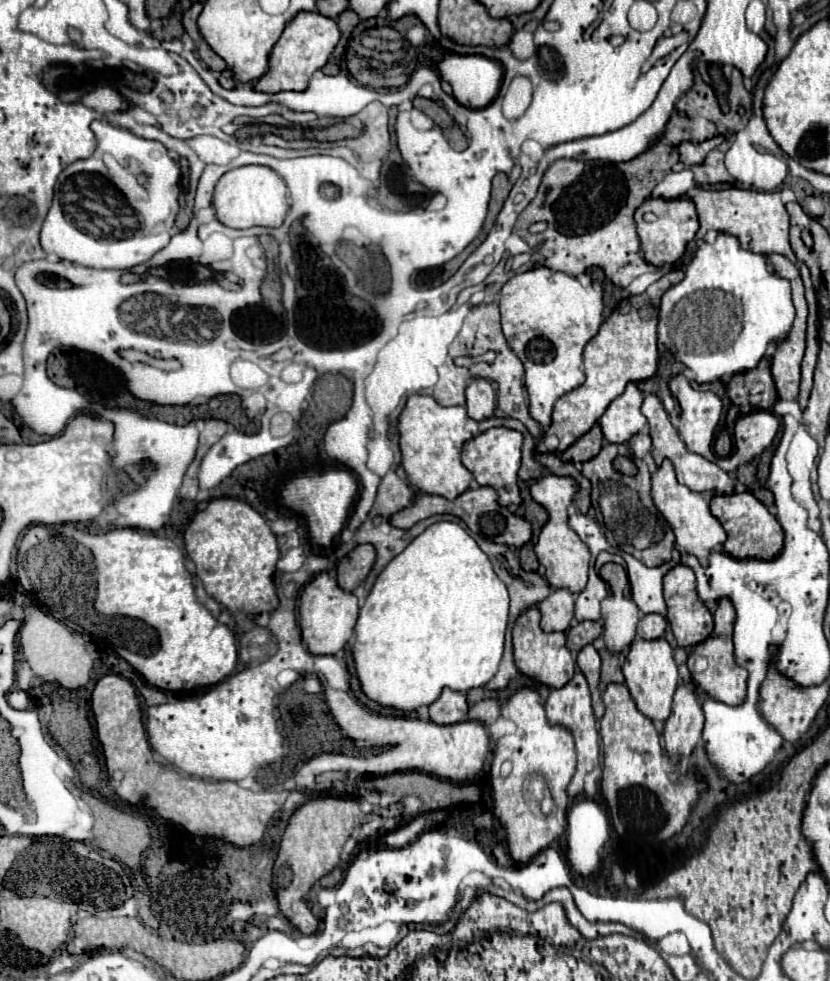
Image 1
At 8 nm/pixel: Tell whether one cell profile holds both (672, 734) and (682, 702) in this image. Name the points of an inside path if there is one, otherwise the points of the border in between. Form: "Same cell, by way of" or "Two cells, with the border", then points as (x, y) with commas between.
Same cell, by way of (676, 735), (682, 726)

